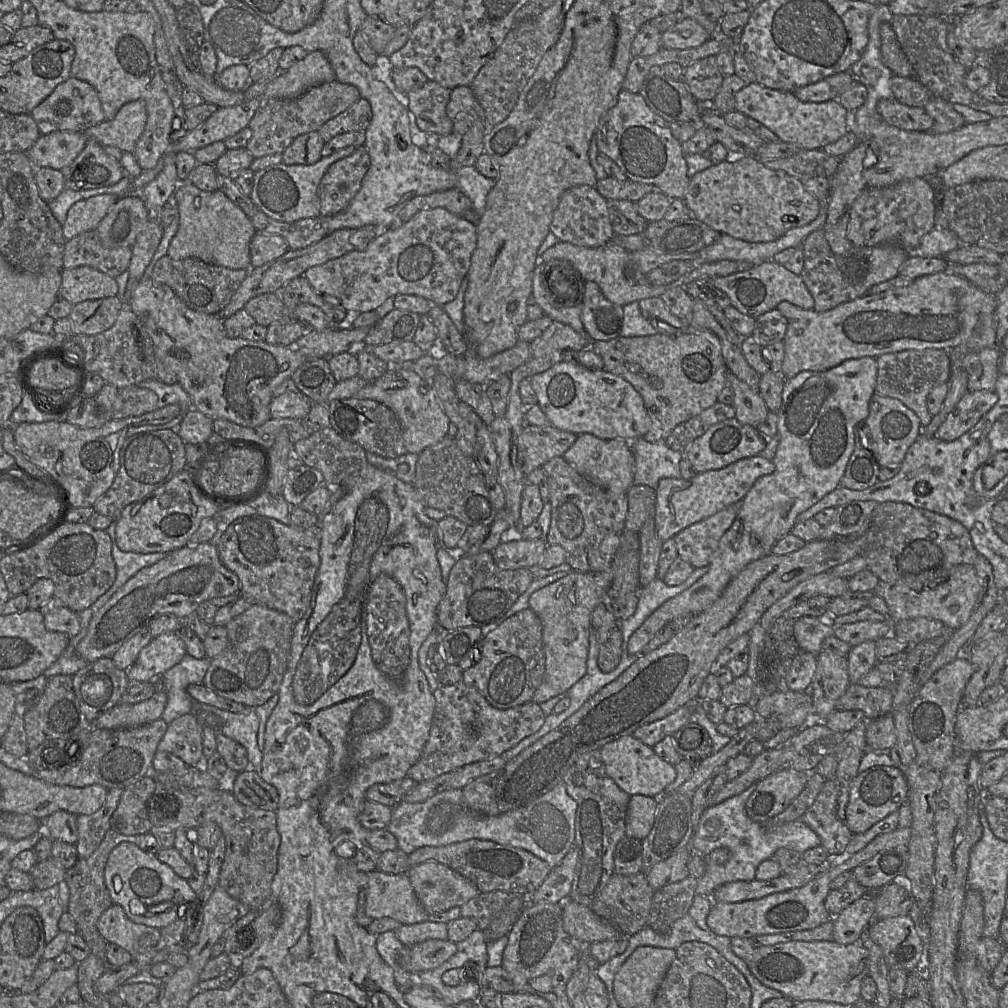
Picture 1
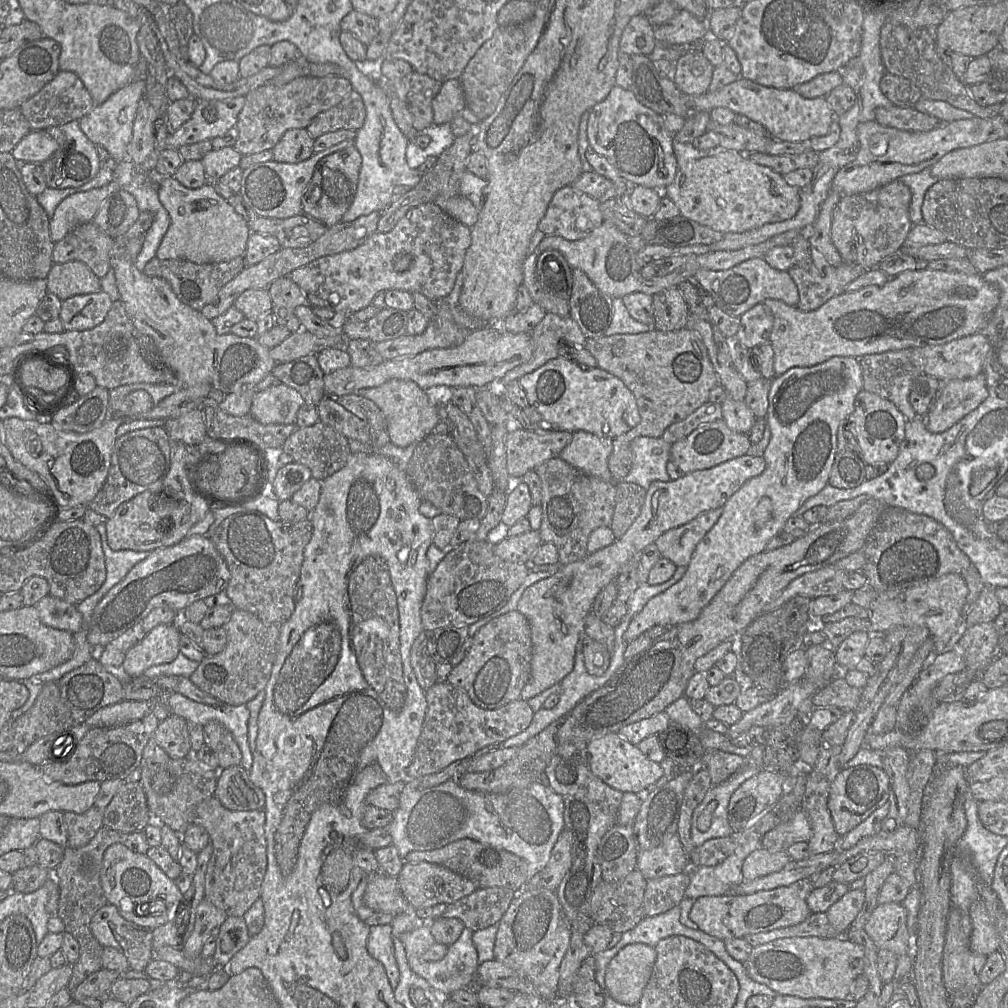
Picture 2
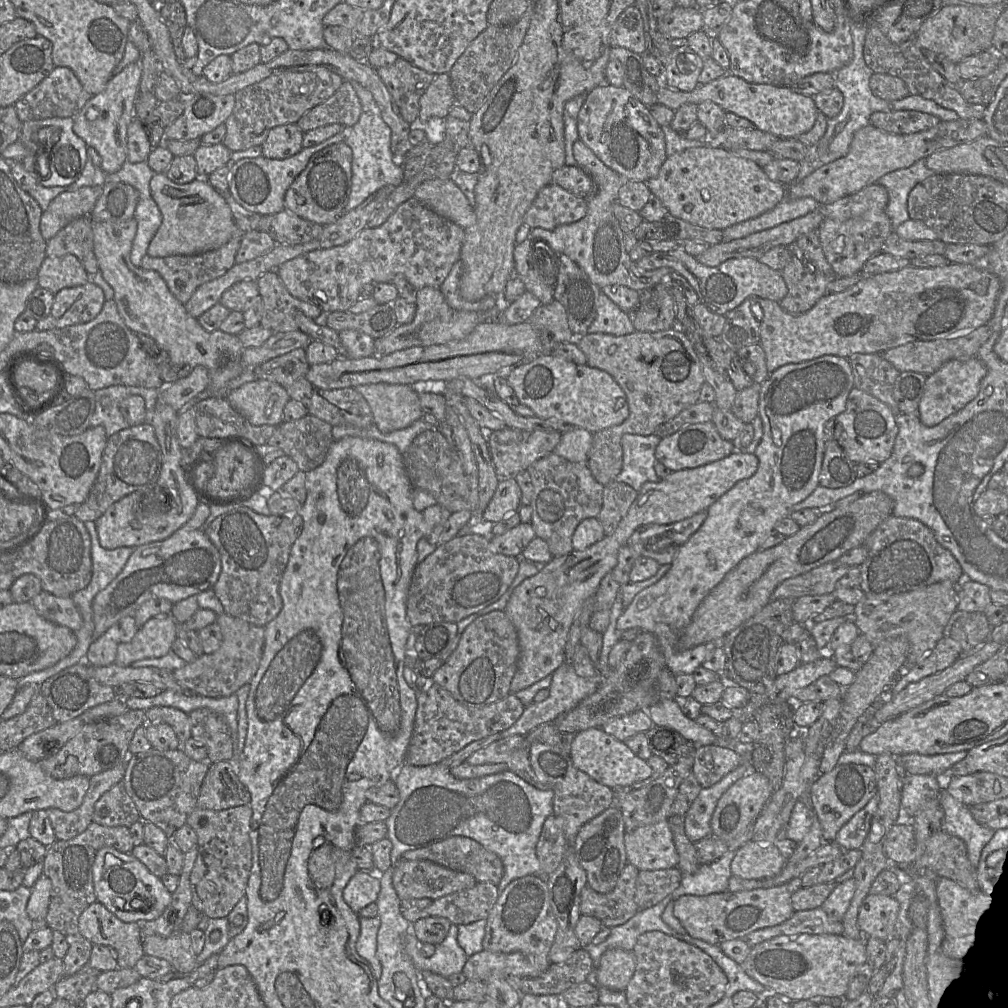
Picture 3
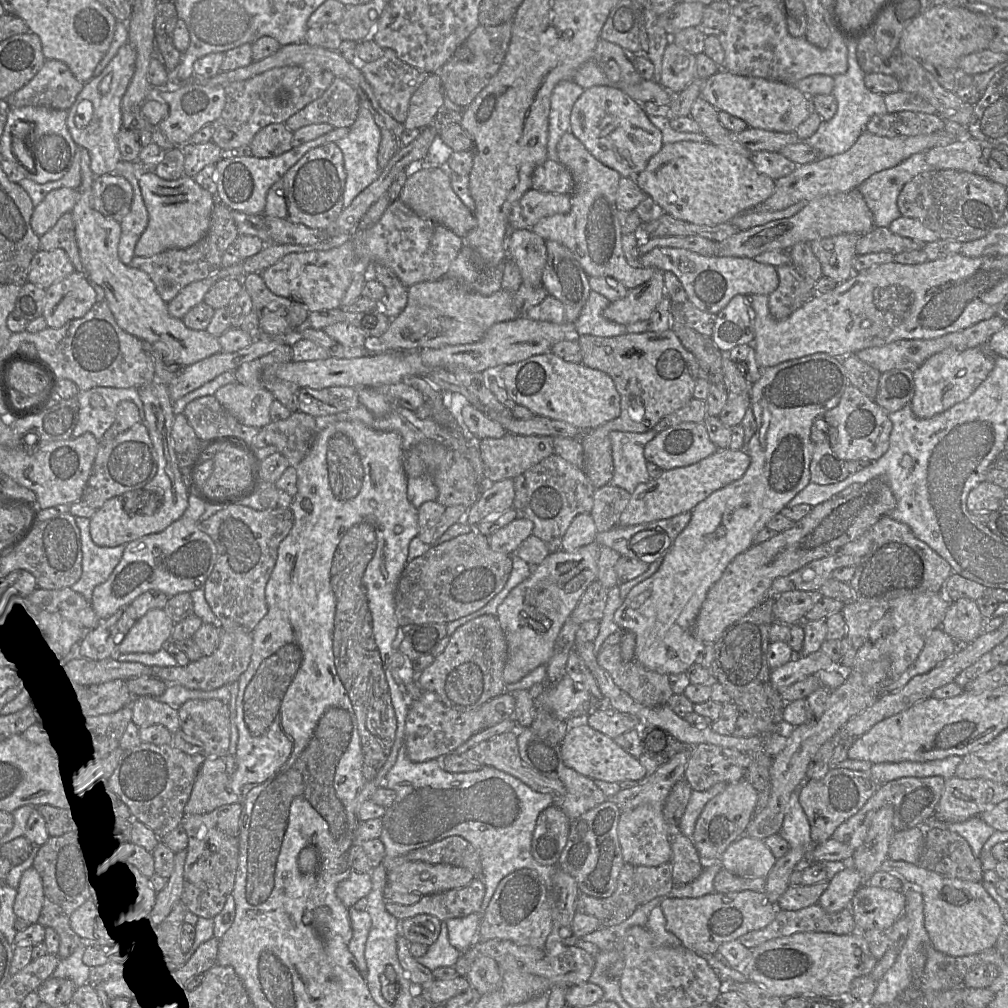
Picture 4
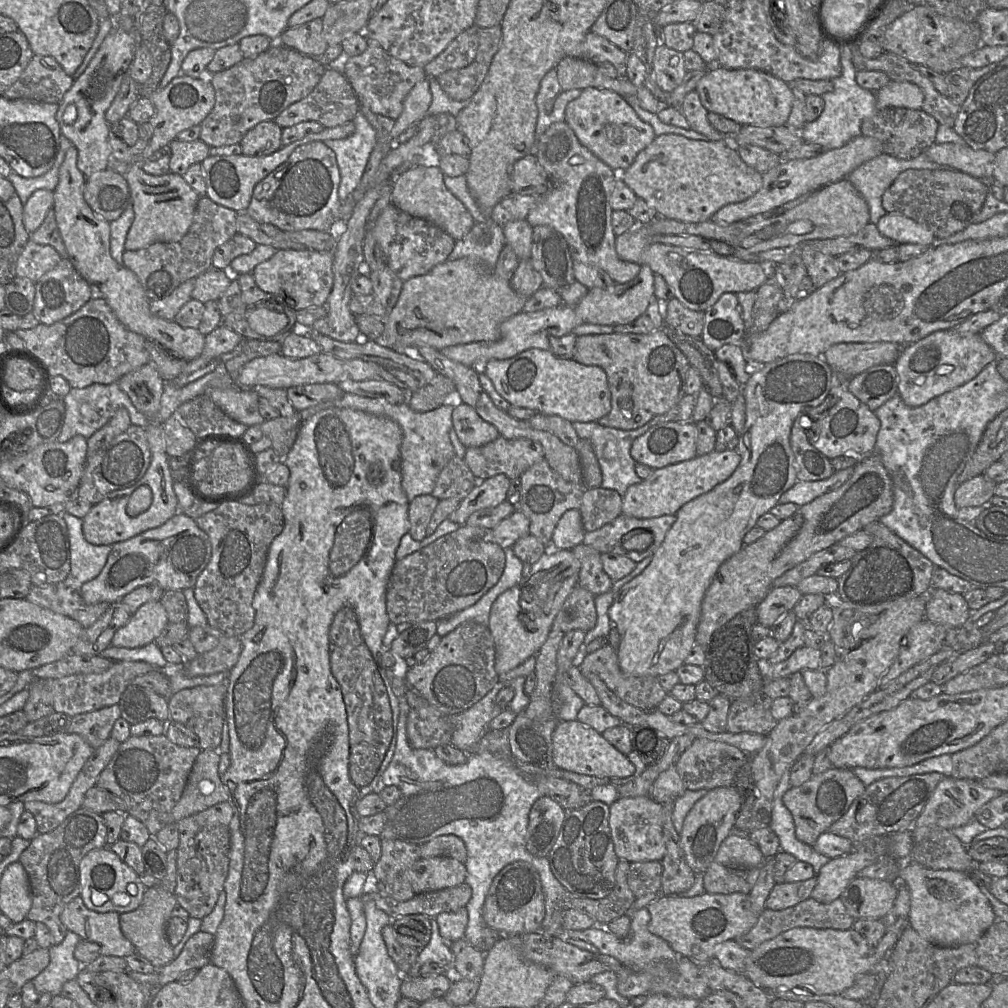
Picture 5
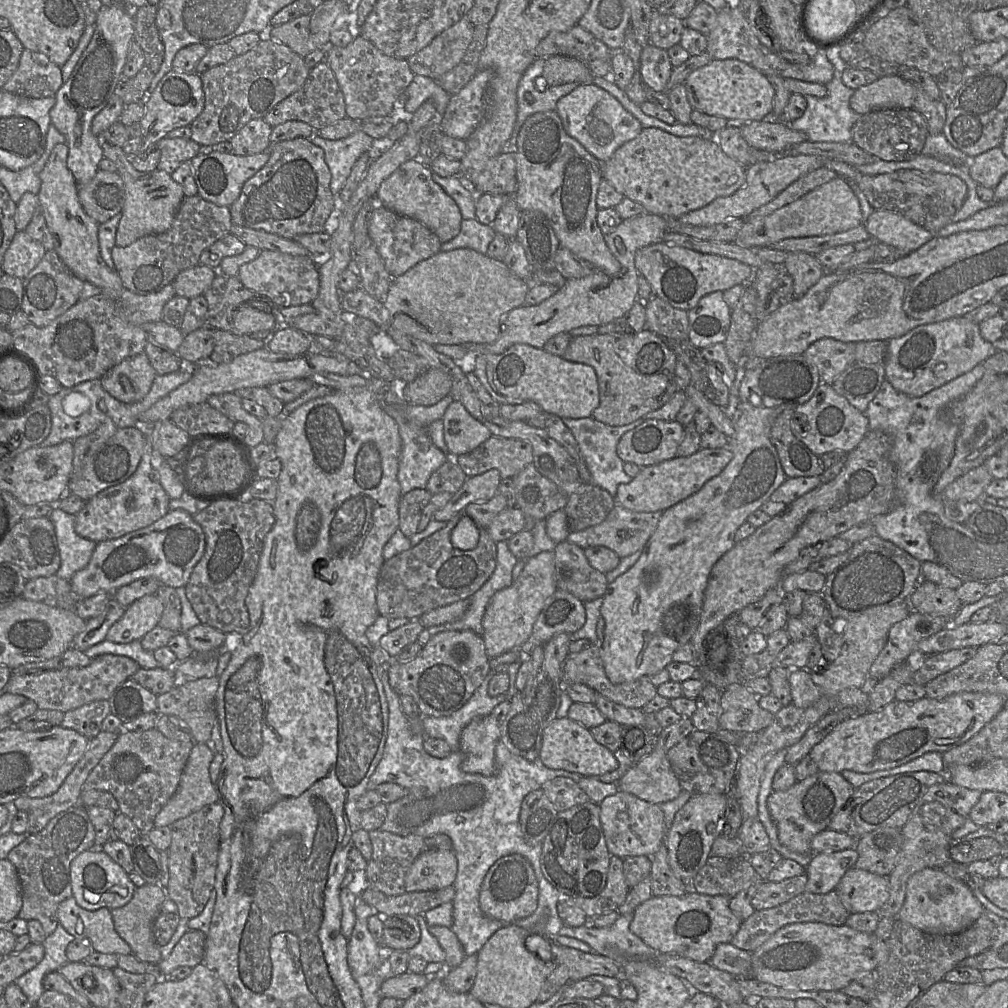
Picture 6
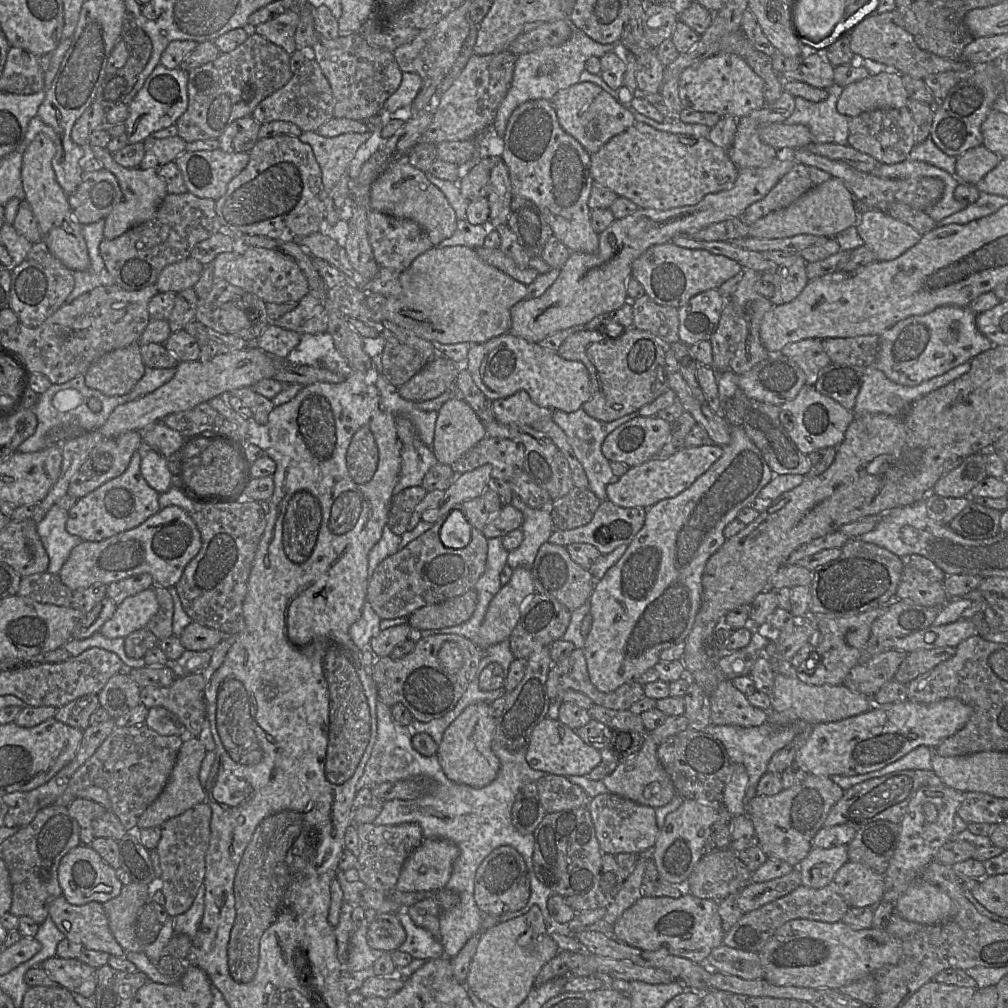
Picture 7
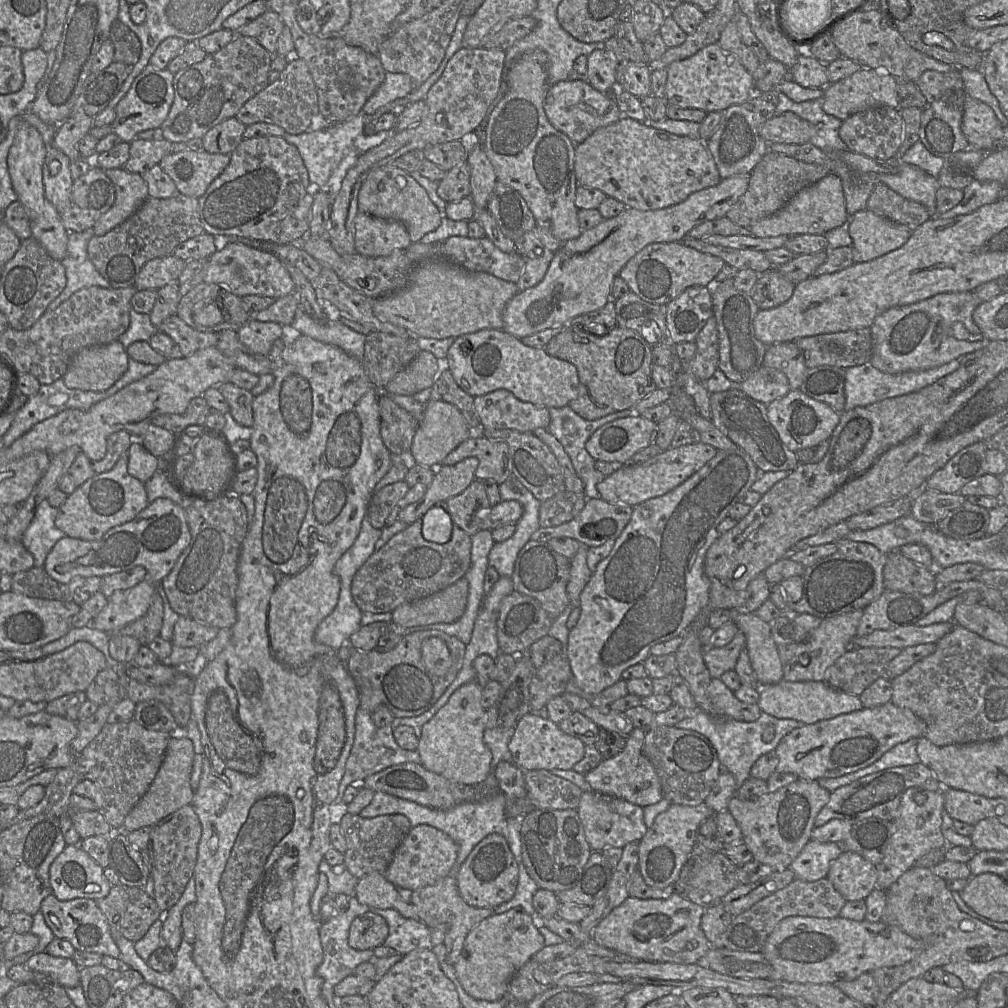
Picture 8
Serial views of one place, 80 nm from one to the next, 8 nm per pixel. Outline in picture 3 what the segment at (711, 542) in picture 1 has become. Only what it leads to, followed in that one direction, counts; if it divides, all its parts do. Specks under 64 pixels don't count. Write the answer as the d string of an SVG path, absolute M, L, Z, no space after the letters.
M702 511L672 524L640 527L626 546L640 557L654 559L660 565L671 565L679 548L700 528L706 517L706 511Z

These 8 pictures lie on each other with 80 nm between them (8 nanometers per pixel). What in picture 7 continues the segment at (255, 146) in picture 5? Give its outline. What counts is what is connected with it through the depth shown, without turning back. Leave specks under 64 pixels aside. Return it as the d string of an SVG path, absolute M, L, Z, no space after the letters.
M251 116L235 120L217 139L219 149L232 154L248 153L260 139L258 133L261 125Z

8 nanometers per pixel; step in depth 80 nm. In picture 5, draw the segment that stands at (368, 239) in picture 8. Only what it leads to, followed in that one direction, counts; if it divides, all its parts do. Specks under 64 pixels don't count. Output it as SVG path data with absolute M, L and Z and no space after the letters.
M392 203L377 217L372 229L374 238L383 252L390 269L404 282L427 274L436 265L448 260L456 240L433 223L410 215Z

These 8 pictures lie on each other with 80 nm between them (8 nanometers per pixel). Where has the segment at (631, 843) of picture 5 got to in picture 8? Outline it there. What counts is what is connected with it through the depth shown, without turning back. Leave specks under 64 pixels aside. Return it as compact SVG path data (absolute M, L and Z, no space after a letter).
M596 791L583 792L576 811L592 850L601 852L607 847L623 848L631 842L640 842L648 830L644 823L643 807L612 795Z

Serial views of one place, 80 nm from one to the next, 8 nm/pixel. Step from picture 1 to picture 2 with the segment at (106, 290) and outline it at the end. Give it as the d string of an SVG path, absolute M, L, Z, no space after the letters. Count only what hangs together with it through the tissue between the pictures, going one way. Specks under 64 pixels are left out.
M81 261L54 263L47 277L47 290L62 301L84 294L93 294L102 290L100 278Z

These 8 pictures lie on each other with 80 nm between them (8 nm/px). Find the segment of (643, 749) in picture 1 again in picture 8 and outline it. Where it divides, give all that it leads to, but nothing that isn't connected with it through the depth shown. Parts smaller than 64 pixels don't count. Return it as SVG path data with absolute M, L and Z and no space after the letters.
M545 712L524 715L513 730L508 744L513 763L523 771L529 770L573 770L575 764L585 756L585 744L578 738L563 732L558 724L550 720Z

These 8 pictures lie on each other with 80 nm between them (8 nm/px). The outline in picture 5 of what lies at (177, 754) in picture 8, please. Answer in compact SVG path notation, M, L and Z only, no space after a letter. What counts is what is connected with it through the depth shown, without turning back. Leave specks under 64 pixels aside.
M201 750L198 754L182 796L172 811L173 822L229 801L227 788L218 772L220 754L217 750Z

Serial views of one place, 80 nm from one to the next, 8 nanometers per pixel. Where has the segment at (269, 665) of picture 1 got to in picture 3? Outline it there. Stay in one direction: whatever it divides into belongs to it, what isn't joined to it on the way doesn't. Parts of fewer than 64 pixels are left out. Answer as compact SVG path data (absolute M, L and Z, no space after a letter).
M227 614L219 615L216 623L222 633L220 647L172 671L177 682L192 693L213 698L230 696L249 684L258 670L265 642L263 626L255 626Z

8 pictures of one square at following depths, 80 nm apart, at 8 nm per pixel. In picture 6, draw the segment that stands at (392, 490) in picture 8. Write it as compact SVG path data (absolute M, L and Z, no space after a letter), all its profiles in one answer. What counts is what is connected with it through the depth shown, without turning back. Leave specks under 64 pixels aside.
M417 488L402 495L399 503L399 530L408 538L418 532L424 508L432 494L427 489Z

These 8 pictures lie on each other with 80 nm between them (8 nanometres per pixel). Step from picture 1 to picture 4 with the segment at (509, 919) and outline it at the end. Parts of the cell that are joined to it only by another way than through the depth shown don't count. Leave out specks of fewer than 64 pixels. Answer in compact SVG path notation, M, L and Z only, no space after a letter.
M474 878L465 887L422 896L417 903L410 906L386 901L385 908L398 920L426 914L445 922L448 919L479 913L484 895L484 883L479 878Z

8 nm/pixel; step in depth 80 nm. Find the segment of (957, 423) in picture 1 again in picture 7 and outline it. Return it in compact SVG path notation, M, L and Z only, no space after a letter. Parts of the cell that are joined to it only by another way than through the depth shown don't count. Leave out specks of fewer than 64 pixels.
M941 306L927 314L910 316L901 320L879 336L879 352L874 365L890 380L903 386L917 386L934 377L943 375L959 365L970 362L975 356L994 346L978 330L975 318L976 314L968 306Z

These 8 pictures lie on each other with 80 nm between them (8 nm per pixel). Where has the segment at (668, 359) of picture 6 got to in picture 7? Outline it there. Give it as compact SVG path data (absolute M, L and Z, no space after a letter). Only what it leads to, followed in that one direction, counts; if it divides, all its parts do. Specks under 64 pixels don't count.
M634 327L626 329L617 338L583 330L568 336L557 354L566 360L581 362L588 370L590 398L582 410L595 420L612 422L638 411L667 391L666 347L653 334Z

